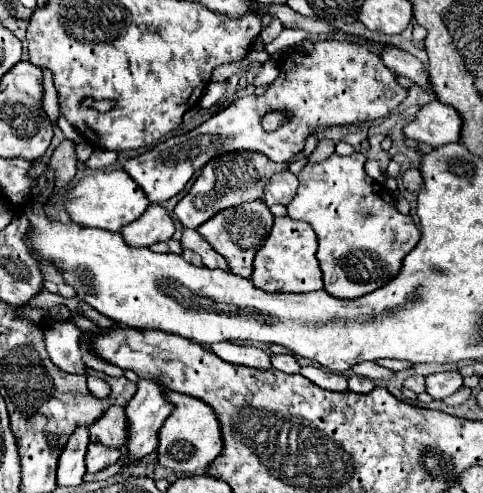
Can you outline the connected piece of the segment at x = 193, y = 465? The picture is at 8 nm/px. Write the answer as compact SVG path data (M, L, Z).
M172 392L168 398L176 404L176 412L172 412L160 428L160 446L156 450L160 464L180 474L196 474L198 470L206 470L224 450L224 438L220 434L222 426L216 412L204 400L194 396Z

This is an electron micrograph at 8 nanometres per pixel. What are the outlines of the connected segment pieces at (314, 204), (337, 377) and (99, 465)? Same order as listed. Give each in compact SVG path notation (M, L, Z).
M354 152L352 156L344 158L334 154L316 166L304 166L298 174L298 194L288 204L288 216L308 222L318 236L316 256L324 274L324 290L330 296L344 300L366 296L388 284L388 280L398 276L404 256L410 254L410 250L414 250L420 240L420 230L416 228L410 214L406 216L398 212L392 192L384 184L370 178L364 170L364 164L366 156L362 152Z
M306 366L300 370L300 374L324 390L332 390L332 392L346 392L348 390L348 384L346 384L348 380L344 374L334 374L334 372L322 370L318 366Z
M92 442L88 446L88 452L86 452L86 470L92 472L92 474L96 474L96 472L100 472L100 470L116 464L120 456L122 456L120 450L116 450L116 448L104 448L102 444L94 444Z

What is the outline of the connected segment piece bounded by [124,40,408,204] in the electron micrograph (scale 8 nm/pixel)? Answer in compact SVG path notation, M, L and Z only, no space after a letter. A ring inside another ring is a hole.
M340 40L314 42L312 52L290 50L282 54L280 74L264 96L242 96L234 100L198 128L182 136L172 136L128 160L124 170L146 192L148 200L158 204L176 196L196 170L202 170L210 160L222 154L248 150L264 154L272 162L290 162L316 130L374 122L394 112L406 96L408 90L398 84L396 74L390 72L368 46ZM268 112L282 112L288 122L274 132L266 132L262 118Z

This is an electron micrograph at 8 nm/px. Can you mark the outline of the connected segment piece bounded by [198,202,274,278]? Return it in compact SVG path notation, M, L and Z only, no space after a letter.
M252 202L252 204L244 204L238 208L218 212L212 220L204 222L198 228L198 232L208 240L208 244L218 254L222 254L226 258L232 274L238 274L242 278L250 278L252 270L254 270L254 256L262 248L262 244L266 242L266 238L272 230L272 222L274 222L274 216L268 210L268 206L264 202Z

